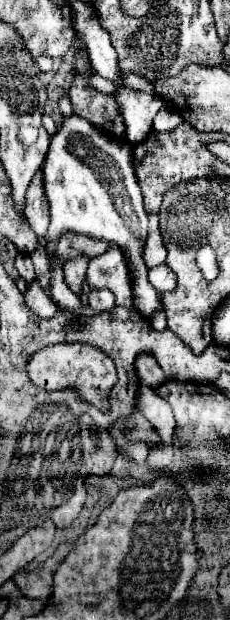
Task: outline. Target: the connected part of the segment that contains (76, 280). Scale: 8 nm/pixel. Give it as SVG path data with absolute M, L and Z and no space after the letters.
M80 253L80 255L72 257L72 259L66 259L66 263L64 263L64 279L70 285L70 289L74 289L76 293L82 291L82 281L86 277L88 261L90 261L88 255Z

